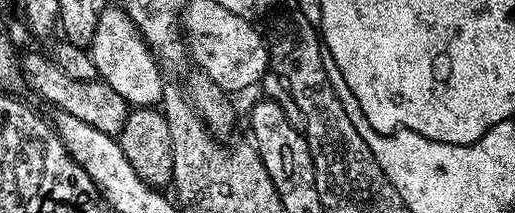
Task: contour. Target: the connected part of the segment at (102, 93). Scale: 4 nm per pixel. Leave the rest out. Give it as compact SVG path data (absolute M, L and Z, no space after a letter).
M32 52L22 60L22 76L28 79L28 84L34 91L38 92L44 99L57 104L57 109L66 114L74 114L74 118L82 118L90 126L102 130L107 136L116 138L123 129L130 111L128 101L118 94L102 79L79 80L70 78L61 70L59 64L55 64L47 55L39 56Z

